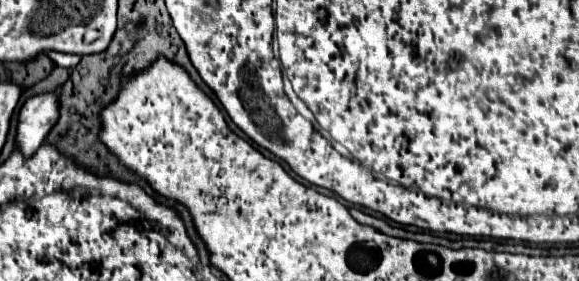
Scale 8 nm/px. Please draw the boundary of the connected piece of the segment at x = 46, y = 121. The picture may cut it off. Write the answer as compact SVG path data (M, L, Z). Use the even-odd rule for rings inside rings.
M59 89L37 93L25 101L19 111L17 147L25 157L31 157L45 141L49 129L59 117Z

